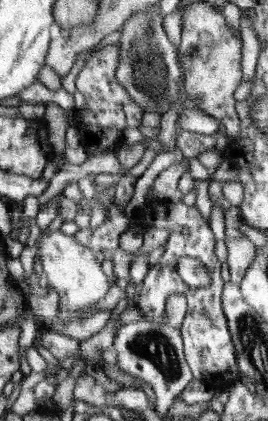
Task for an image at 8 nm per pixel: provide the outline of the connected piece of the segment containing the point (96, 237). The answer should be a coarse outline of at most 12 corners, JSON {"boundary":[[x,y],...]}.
{"boundary":[[108,205],[98,227],[82,228],[73,237],[81,245],[114,251],[130,221],[124,207]]}

